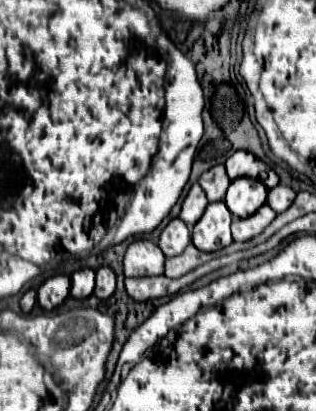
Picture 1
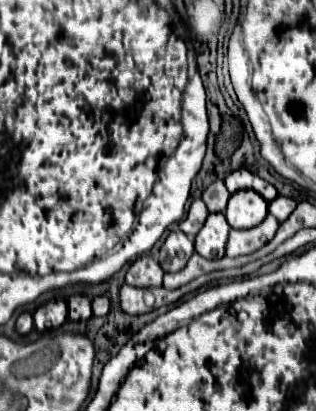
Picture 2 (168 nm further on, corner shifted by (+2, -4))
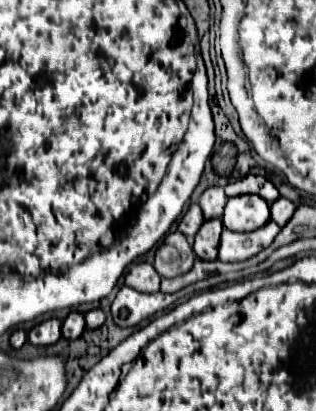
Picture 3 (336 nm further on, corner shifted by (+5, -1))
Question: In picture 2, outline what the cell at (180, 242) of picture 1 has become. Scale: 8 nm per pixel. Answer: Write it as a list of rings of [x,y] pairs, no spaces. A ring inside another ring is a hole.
[[[172,231],[160,249],[158,261],[166,273],[176,273],[186,267],[192,253],[194,253],[194,243],[182,231]]]

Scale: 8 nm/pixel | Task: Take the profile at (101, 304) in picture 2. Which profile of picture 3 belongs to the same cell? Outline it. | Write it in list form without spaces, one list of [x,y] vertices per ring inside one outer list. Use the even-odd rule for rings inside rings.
[[[93,308],[93,310],[89,310],[87,314],[85,314],[85,328],[87,330],[93,330],[93,328],[99,328],[101,324],[105,322],[105,312],[101,310],[101,308]]]

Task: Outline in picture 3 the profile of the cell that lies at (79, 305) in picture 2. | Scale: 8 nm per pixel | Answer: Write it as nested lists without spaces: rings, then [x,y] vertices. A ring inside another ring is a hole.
[[[73,310],[73,312],[65,318],[63,328],[61,328],[61,334],[63,334],[65,338],[79,338],[79,336],[83,334],[83,330],[85,330],[85,318],[83,318],[81,312]]]

